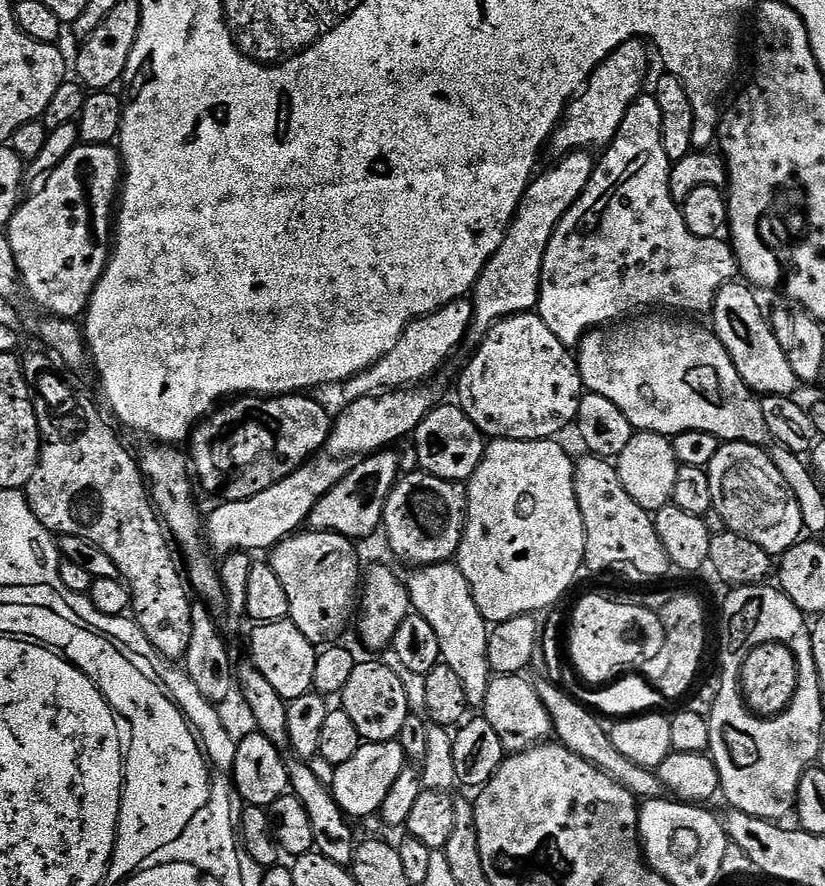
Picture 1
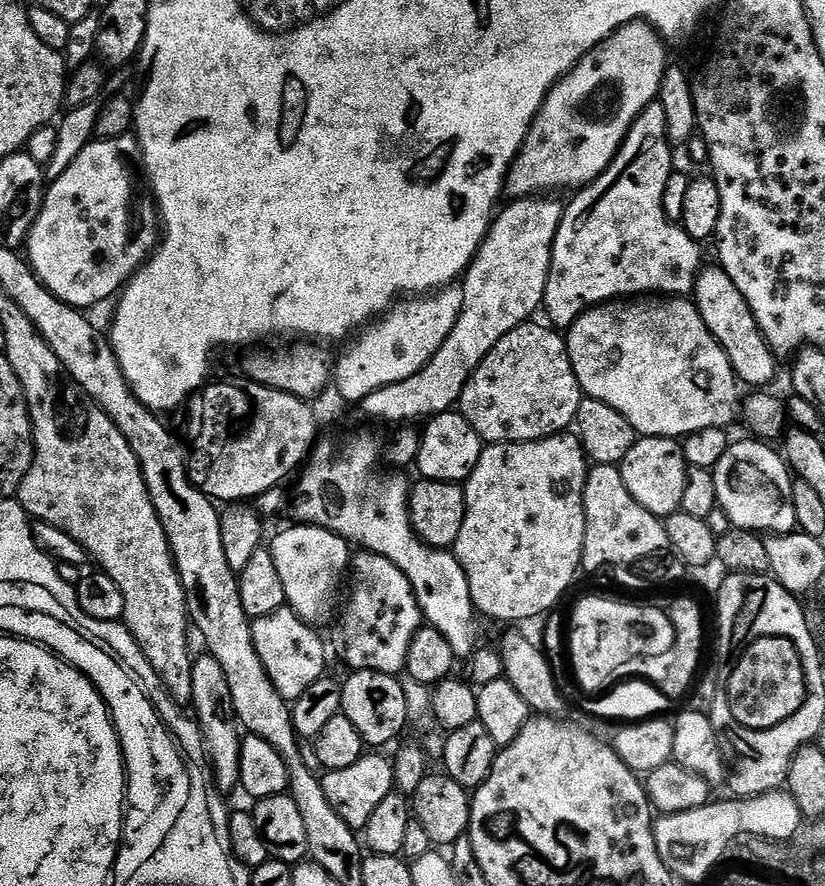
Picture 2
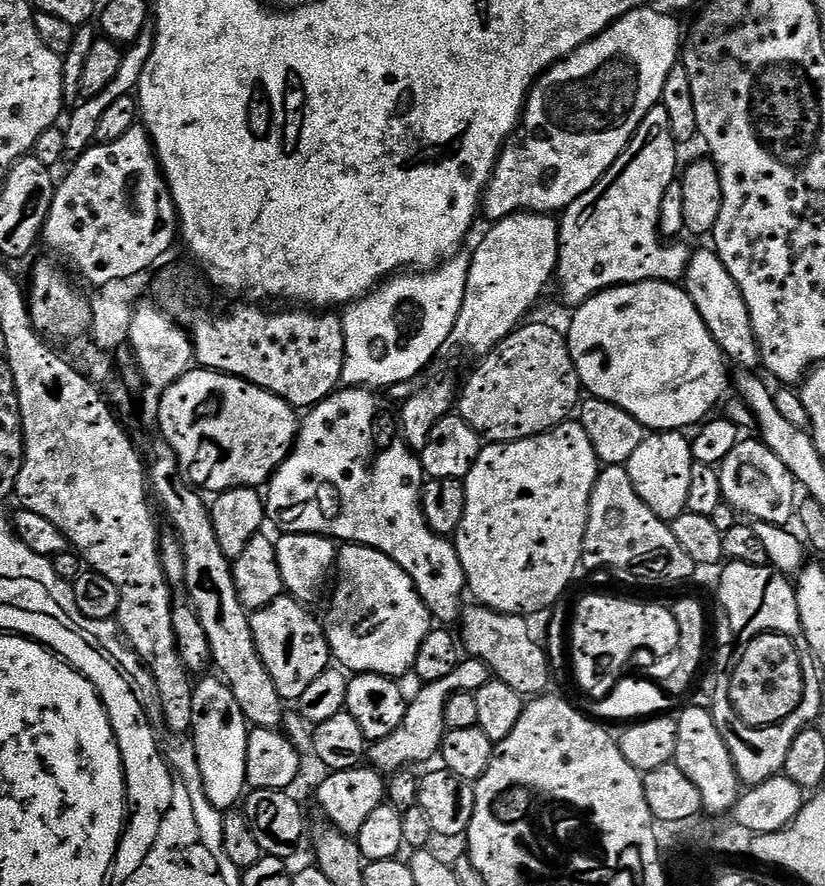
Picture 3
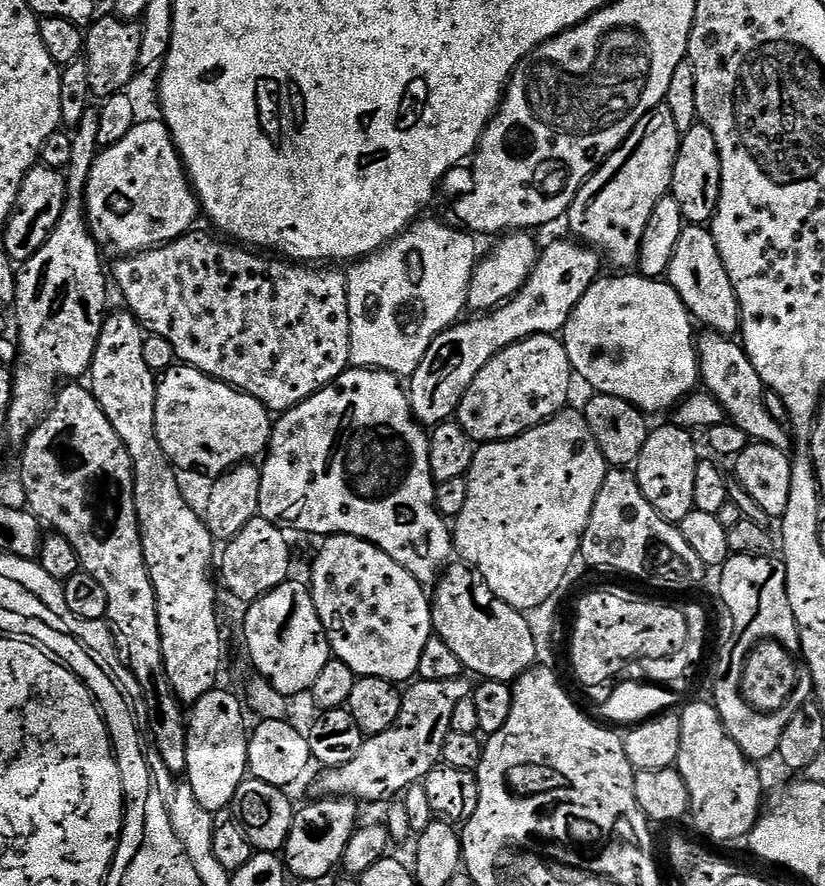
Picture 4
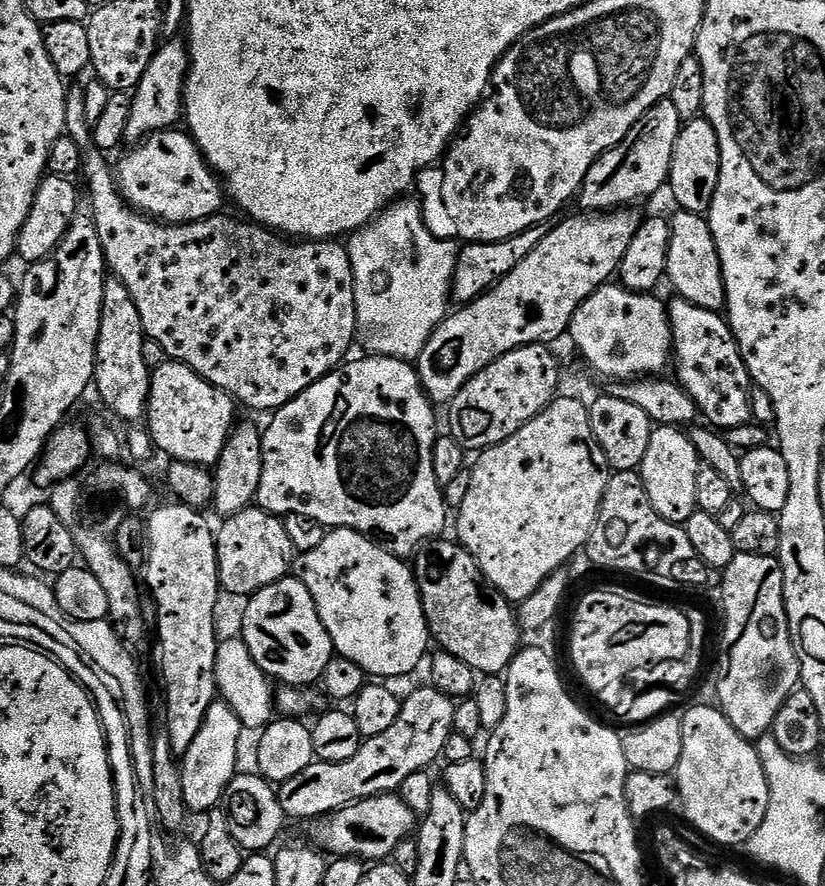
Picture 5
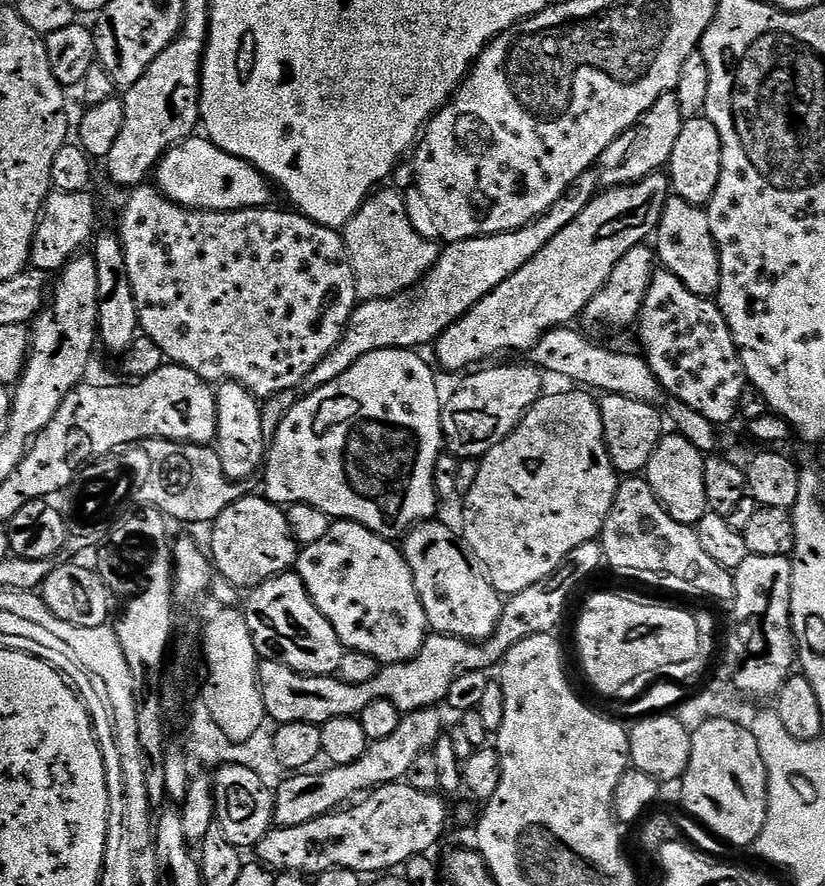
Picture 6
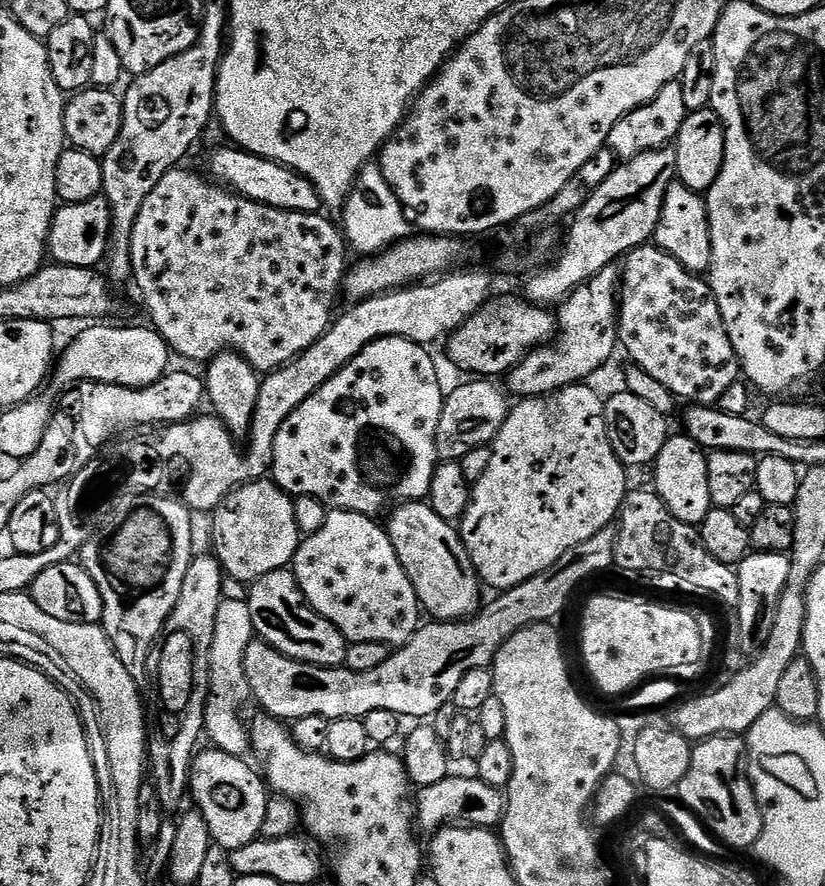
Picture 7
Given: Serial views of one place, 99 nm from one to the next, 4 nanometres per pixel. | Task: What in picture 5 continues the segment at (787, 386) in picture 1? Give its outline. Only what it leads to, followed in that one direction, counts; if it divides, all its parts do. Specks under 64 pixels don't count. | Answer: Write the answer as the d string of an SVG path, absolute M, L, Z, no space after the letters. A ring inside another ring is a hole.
M683 210L677 213L670 220L672 233L668 247L667 283L670 282L676 287L675 295L679 299L694 302L694 306L702 306L711 312L720 312L727 305L728 299L714 234L701 213Z

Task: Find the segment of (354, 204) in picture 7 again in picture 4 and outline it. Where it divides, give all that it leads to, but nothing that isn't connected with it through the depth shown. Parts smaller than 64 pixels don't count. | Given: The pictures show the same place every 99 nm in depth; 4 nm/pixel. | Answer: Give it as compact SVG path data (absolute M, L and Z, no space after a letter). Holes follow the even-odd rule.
M420 218L413 223L411 228L406 228L404 233L401 236L396 237L395 240L391 240L388 244L385 244L384 247L380 248L378 251L372 253L371 256L364 257L363 260L353 263L351 265L352 272L347 273L348 277L348 305L350 306L350 364L354 368L377 368L379 372L393 372L394 375L401 378L411 378L414 373L418 370L418 366L422 362L422 358L426 358L426 350L430 350L430 346L434 342L434 338L438 338L438 334L445 332L447 328L452 327L453 324L457 323L465 315L463 312L466 312L468 308L468 291L470 290L470 282L472 281L472 271L475 270L478 263L478 255L476 256L476 243L478 243L477 237L473 233L467 230L461 230L459 227L456 228L447 228L444 224L439 224L436 220L424 220L428 218Z

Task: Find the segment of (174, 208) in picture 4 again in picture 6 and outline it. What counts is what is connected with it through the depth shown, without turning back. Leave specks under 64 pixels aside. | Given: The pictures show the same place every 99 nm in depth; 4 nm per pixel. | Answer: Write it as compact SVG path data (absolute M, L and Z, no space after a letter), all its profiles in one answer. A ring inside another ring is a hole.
M200 134L171 148L156 165L154 180L160 191L175 204L186 208L202 208L208 212L262 208L271 201L268 199L272 196L268 189L270 180L264 172Z

